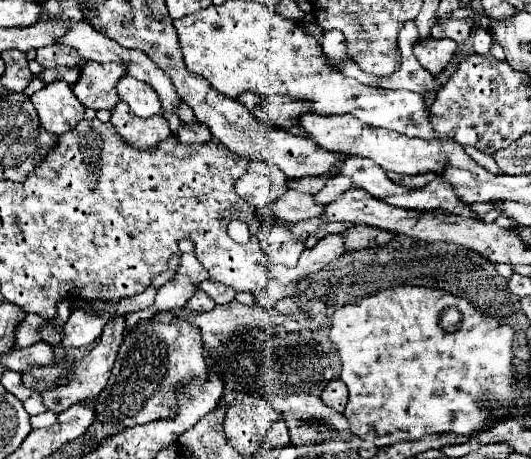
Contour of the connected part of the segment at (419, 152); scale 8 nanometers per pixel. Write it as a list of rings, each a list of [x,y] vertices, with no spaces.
[[[306,113],[306,115],[298,117],[298,127],[318,147],[322,147],[326,151],[334,151],[334,153],[358,155],[358,157],[372,159],[384,171],[406,173],[406,175],[428,173],[428,171],[440,173],[446,163],[446,159],[444,159],[444,155],[440,155],[440,147],[436,147],[436,143],[428,143],[424,139],[408,139],[406,135],[396,135],[396,131],[388,131],[382,127],[368,127],[366,123],[360,123],[360,119],[356,119],[352,115],[322,117],[316,113]]]

